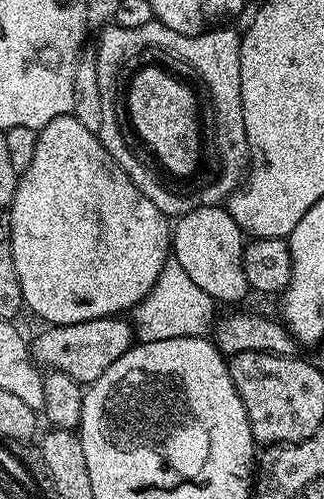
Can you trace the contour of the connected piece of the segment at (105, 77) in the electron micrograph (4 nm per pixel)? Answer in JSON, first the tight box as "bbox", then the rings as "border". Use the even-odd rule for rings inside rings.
{"bbox":[94,21,249,220],"border":[[[153,21],[144,24],[142,28],[121,28],[114,24],[99,38],[99,50],[94,51],[95,63],[97,64],[97,84],[101,90],[101,128],[97,131],[101,144],[125,168],[129,180],[138,190],[157,208],[166,214],[168,219],[178,220],[183,215],[196,210],[198,206],[219,206],[224,200],[231,197],[239,189],[249,169],[249,151],[247,149],[247,137],[245,136],[245,116],[243,115],[243,101],[241,100],[241,41],[240,31],[227,30],[231,28],[216,28],[208,30],[206,34],[185,36],[181,32],[173,32],[173,28],[165,28],[165,24]],[[154,42],[177,42],[177,48],[183,46],[201,46],[201,50],[193,50],[193,60],[189,64],[203,64],[211,62],[211,78],[213,78],[213,90],[215,90],[215,106],[219,106],[219,125],[223,131],[223,143],[227,148],[227,155],[223,163],[227,165],[227,174],[223,174],[223,182],[216,190],[201,190],[193,196],[185,196],[182,192],[175,194],[166,190],[161,183],[155,179],[155,174],[149,167],[143,166],[143,162],[130,150],[119,127],[119,118],[115,115],[115,85],[119,82],[119,69],[126,64],[127,58],[134,54],[153,51]],[[235,130],[235,134],[233,131]]]}

